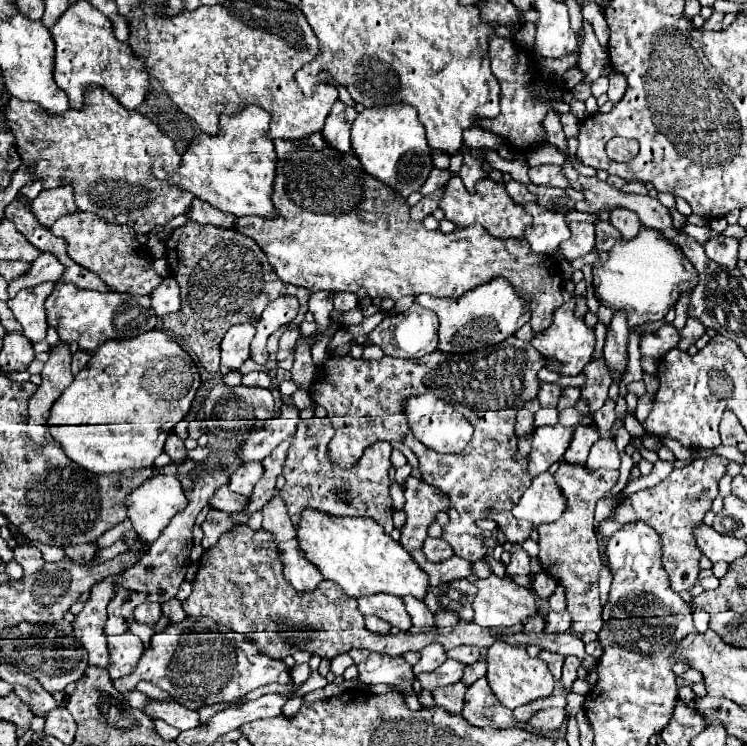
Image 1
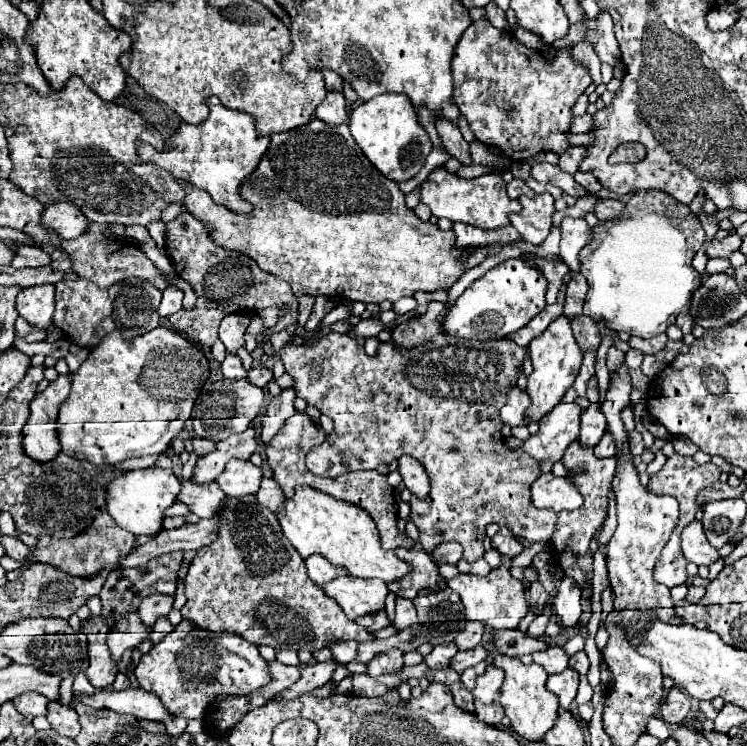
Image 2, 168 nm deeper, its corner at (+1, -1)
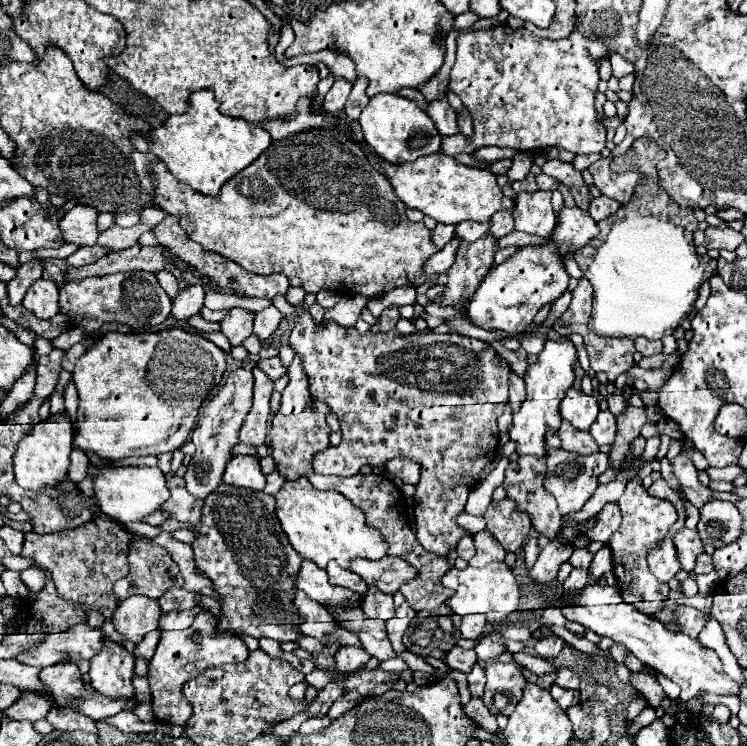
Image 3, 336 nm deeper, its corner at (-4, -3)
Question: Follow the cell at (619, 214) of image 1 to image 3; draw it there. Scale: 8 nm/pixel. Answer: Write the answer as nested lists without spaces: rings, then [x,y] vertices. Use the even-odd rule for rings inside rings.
[[[600,195],[600,197],[596,197],[596,199],[590,201],[590,209],[588,209],[588,211],[590,211],[590,217],[592,217],[594,221],[602,221],[602,219],[610,217],[612,213],[616,213],[618,207],[620,207],[618,201]]]

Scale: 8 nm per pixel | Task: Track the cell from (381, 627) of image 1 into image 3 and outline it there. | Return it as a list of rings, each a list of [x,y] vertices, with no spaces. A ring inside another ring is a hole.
[[[368,585],[368,591],[362,601],[362,609],[368,617],[374,619],[388,619],[394,615],[394,603],[390,593],[382,593],[376,585]]]

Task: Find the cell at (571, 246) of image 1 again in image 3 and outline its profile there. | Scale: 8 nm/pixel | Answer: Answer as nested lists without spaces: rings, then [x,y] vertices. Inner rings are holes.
[[[562,207],[558,213],[558,223],[552,239],[560,245],[562,253],[572,255],[574,251],[588,245],[592,237],[598,235],[598,227],[588,211],[580,207]]]

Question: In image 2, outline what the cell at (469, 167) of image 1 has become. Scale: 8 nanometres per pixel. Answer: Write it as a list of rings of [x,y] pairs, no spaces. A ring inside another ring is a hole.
[[[441,119],[435,127],[437,127],[437,133],[439,133],[447,153],[453,159],[457,159],[461,165],[471,165],[473,159],[471,159],[471,153],[469,153],[469,143],[463,139],[461,131],[457,129],[457,125],[453,125],[447,119]]]

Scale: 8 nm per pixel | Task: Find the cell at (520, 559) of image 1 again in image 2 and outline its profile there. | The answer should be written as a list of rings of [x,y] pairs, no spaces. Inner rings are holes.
[[[503,527],[503,529],[499,529],[499,531],[497,531],[497,535],[495,535],[491,541],[493,541],[493,545],[499,545],[501,553],[505,553],[505,555],[507,555],[507,557],[511,557],[511,559],[523,551],[521,541],[519,541],[519,539],[515,539],[515,535],[511,535],[511,531],[507,531],[505,527]]]

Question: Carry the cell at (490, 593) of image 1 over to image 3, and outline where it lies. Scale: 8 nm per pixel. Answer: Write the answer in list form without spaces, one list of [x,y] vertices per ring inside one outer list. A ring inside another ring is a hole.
[[[490,563],[482,569],[466,567],[466,569],[456,569],[452,567],[444,577],[442,577],[444,587],[454,587],[454,593],[448,597],[448,607],[456,615],[468,615],[468,613],[482,613],[490,623],[504,623],[506,617],[518,609],[518,599],[520,599],[520,587],[508,569],[506,563]]]

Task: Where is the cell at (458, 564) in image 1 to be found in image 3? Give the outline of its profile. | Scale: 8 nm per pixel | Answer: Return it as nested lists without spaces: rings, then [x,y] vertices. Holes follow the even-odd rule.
[[[384,555],[378,561],[354,559],[350,563],[350,571],[360,575],[366,585],[376,585],[384,593],[396,593],[402,583],[416,577],[416,569],[412,569],[412,565],[400,557],[390,555]]]

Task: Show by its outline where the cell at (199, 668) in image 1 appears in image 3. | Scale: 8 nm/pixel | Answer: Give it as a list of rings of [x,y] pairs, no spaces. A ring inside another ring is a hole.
[[[200,611],[194,625],[184,631],[162,631],[160,643],[156,647],[156,653],[148,669],[154,715],[160,721],[166,721],[172,725],[184,725],[192,715],[192,706],[186,697],[182,697],[182,685],[190,681],[190,677],[196,677],[198,673],[202,673],[206,667],[246,661],[248,653],[250,651],[246,643],[238,635],[216,629],[216,617],[210,611]]]

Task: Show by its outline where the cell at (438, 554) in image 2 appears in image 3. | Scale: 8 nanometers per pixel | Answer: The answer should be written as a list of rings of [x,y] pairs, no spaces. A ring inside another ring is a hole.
[[[464,535],[460,541],[458,541],[458,545],[456,545],[456,551],[458,551],[458,555],[462,557],[462,559],[470,559],[470,557],[474,557],[474,553],[476,553],[476,549],[474,549],[474,537],[472,535]]]

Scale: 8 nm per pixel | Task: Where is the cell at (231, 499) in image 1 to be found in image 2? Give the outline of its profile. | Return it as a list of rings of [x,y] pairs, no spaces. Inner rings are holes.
[[[183,481],[179,501],[183,501],[197,517],[213,517],[223,509],[225,495],[217,483],[197,485],[191,481]]]

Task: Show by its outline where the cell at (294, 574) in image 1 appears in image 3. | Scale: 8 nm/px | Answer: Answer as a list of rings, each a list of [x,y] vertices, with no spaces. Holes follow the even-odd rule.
[[[334,561],[328,563],[326,571],[328,571],[328,577],[330,577],[330,583],[332,583],[332,585],[346,587],[346,589],[350,589],[350,591],[354,591],[354,593],[360,593],[360,595],[366,593],[366,583],[360,581],[360,577],[356,577],[352,571],[342,569],[340,565],[336,565]]]

